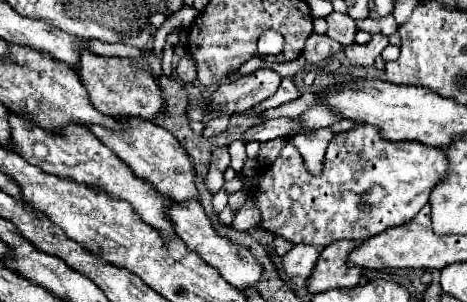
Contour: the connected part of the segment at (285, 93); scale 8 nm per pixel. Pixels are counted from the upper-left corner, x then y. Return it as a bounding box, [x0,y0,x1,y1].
[244,77,300,116]

